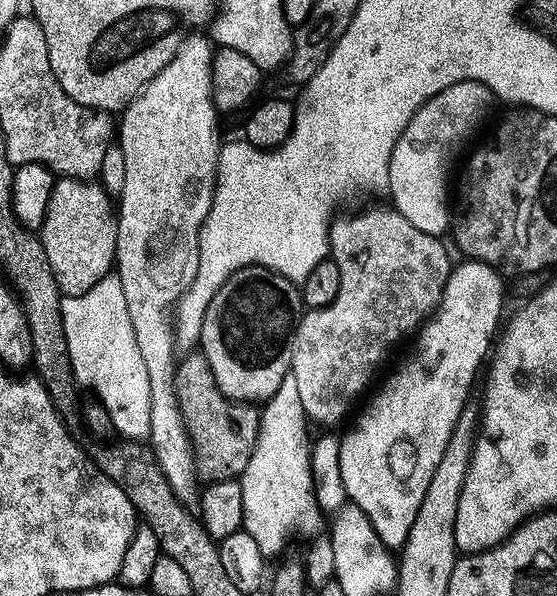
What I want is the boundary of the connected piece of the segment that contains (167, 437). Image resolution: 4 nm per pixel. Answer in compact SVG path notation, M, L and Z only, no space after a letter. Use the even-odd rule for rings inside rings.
M193 32L189 34L188 37L185 38L182 45L180 45L178 48L178 52L174 56L174 60L170 60L170 64L166 64L166 68L162 68L162 72L158 72L158 76L154 76L154 80L150 80L142 87L142 89L140 89L139 94L137 94L136 97L124 107L118 118L118 126L120 122L120 134L118 130L118 145L122 150L123 159L126 164L126 184L123 185L122 192L118 197L118 213L116 215L116 261L114 263L114 270L115 273L119 274L120 279L122 280L122 292L126 292L126 308L130 308L130 324L134 324L134 336L138 340L138 352L142 352L142 360L144 363L146 363L146 376L150 376L150 432L148 433L148 438L150 439L150 449L152 453L156 455L156 462L162 468L162 472L166 476L166 480L170 484L170 488L178 497L180 497L180 501L185 504L192 504L197 501L198 479L196 476L196 459L192 457L192 441L188 439L188 433L186 432L184 421L182 420L182 412L178 408L178 400L176 399L176 364L178 361L178 353L176 354L176 350L178 351L178 343L176 340L176 331L174 329L174 314L172 309L175 307L176 303L179 302L184 293L190 288L190 284L198 272L198 260L200 259L200 229L206 220L206 216L210 212L210 204L212 203L212 197L216 191L216 169L218 168L218 156L220 155L220 148L222 145L222 137L220 138L219 132L216 131L216 118L218 119L218 111L216 105L212 102L212 56L214 53L214 46L213 43L209 41L207 37L205 37L205 35L205 39L202 35L203 33L200 32Z

